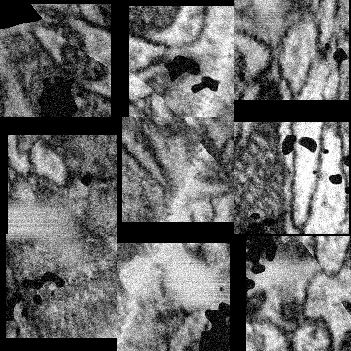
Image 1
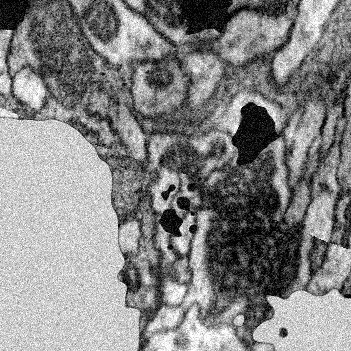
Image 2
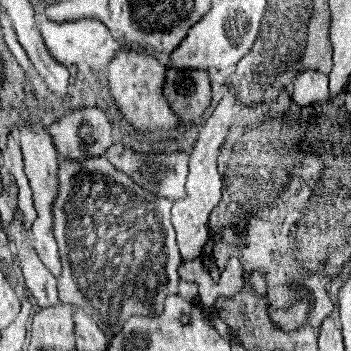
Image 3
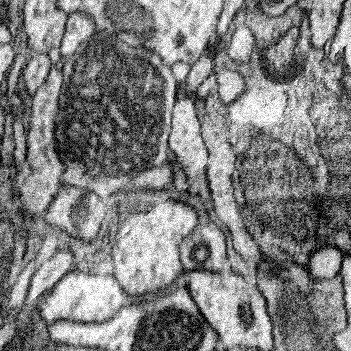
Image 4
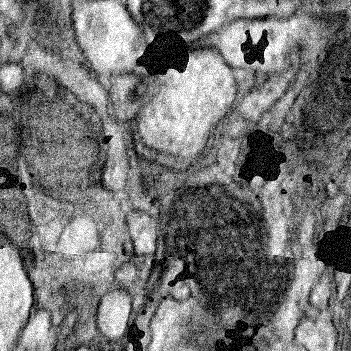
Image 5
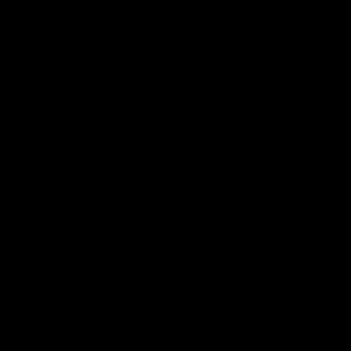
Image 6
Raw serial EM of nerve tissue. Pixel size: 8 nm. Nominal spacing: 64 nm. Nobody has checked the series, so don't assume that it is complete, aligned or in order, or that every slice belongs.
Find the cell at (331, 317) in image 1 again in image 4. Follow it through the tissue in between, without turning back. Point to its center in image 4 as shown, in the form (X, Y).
(44, 23)

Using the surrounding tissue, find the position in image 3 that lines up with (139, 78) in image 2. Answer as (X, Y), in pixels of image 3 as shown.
(197, 83)

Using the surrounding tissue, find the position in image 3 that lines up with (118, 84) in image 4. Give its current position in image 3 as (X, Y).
(125, 275)

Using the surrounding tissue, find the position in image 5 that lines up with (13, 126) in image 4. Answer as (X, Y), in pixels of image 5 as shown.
(315, 231)

